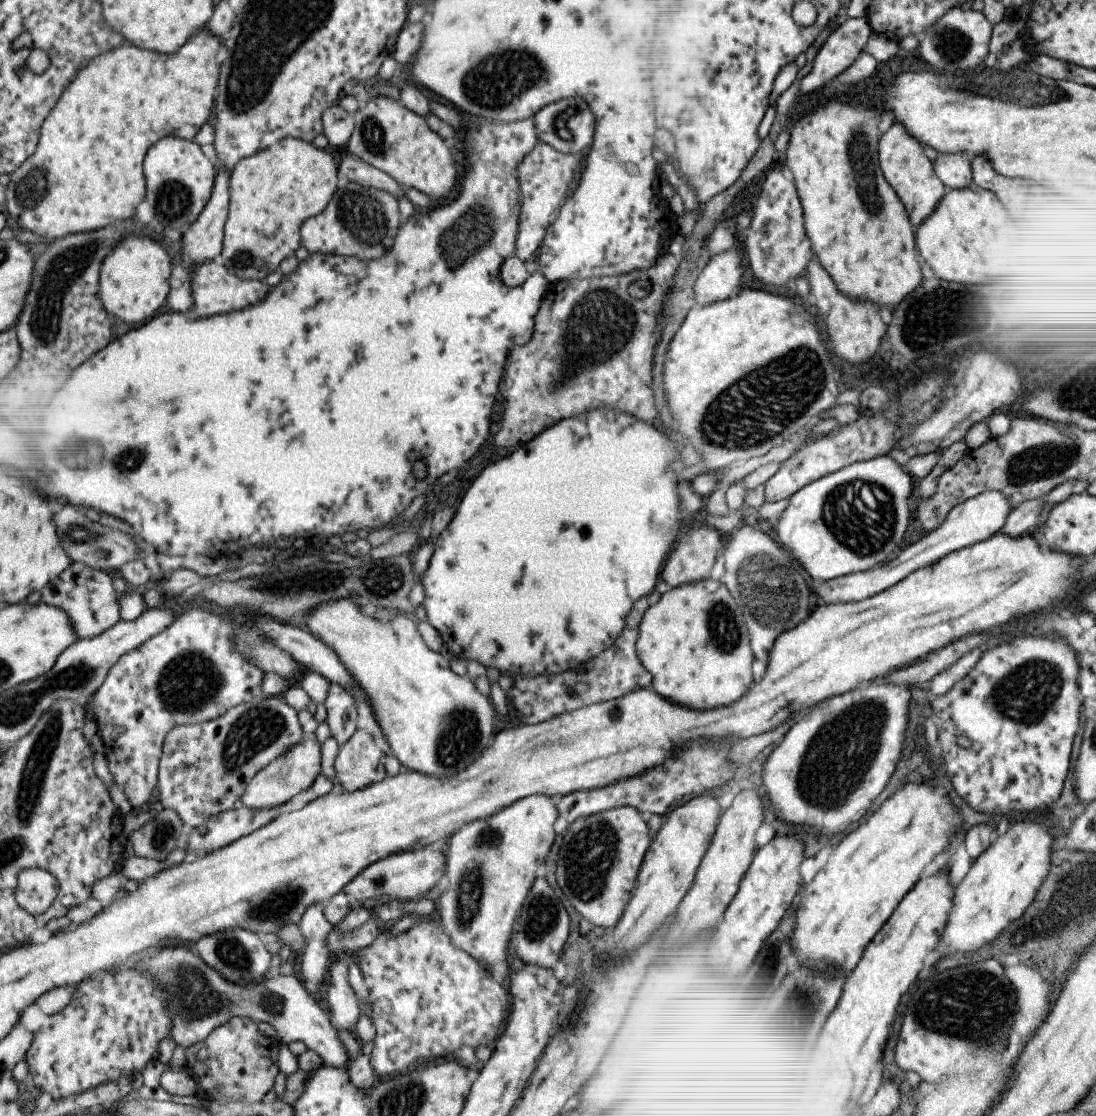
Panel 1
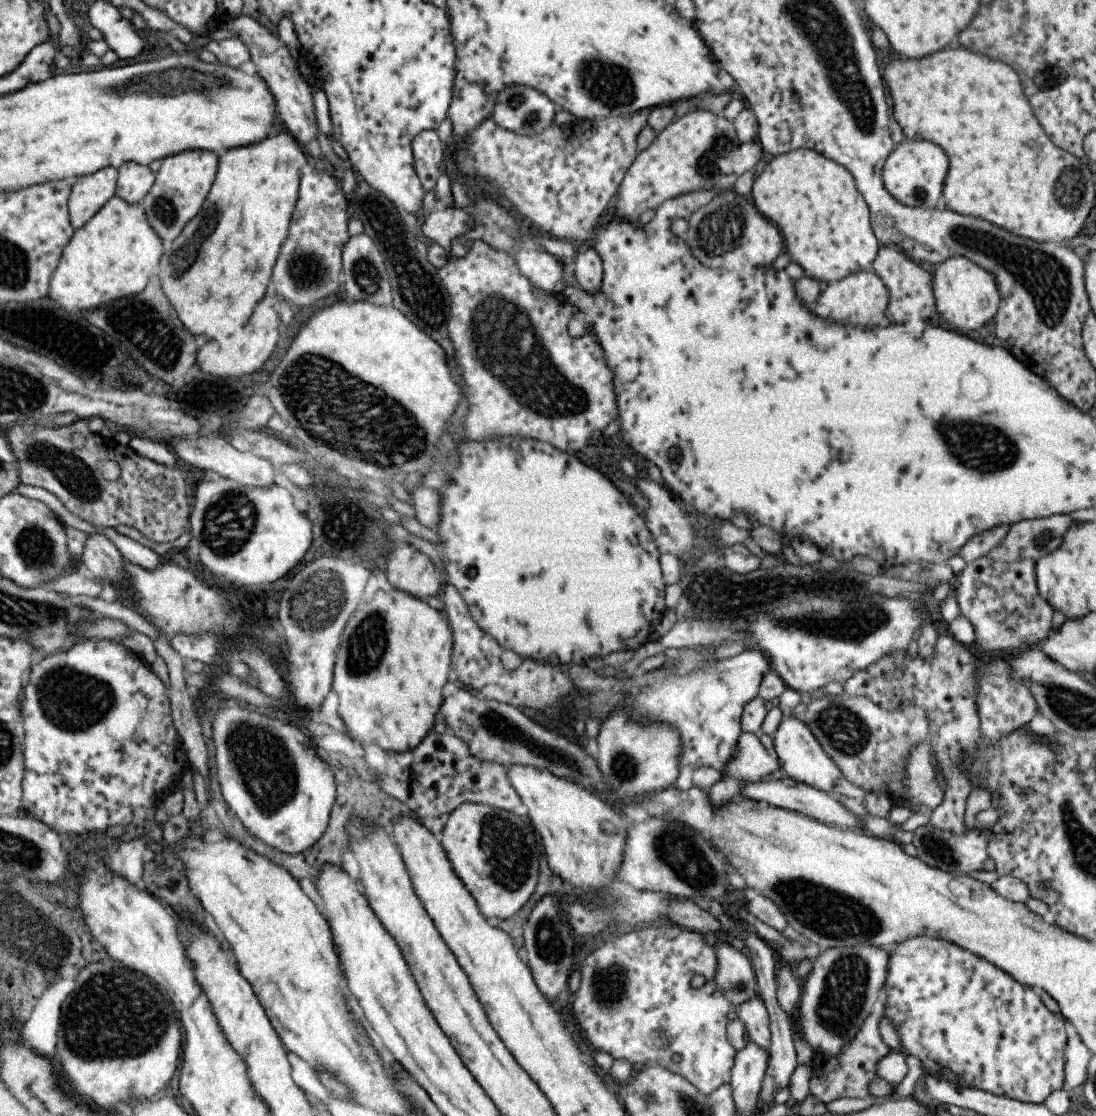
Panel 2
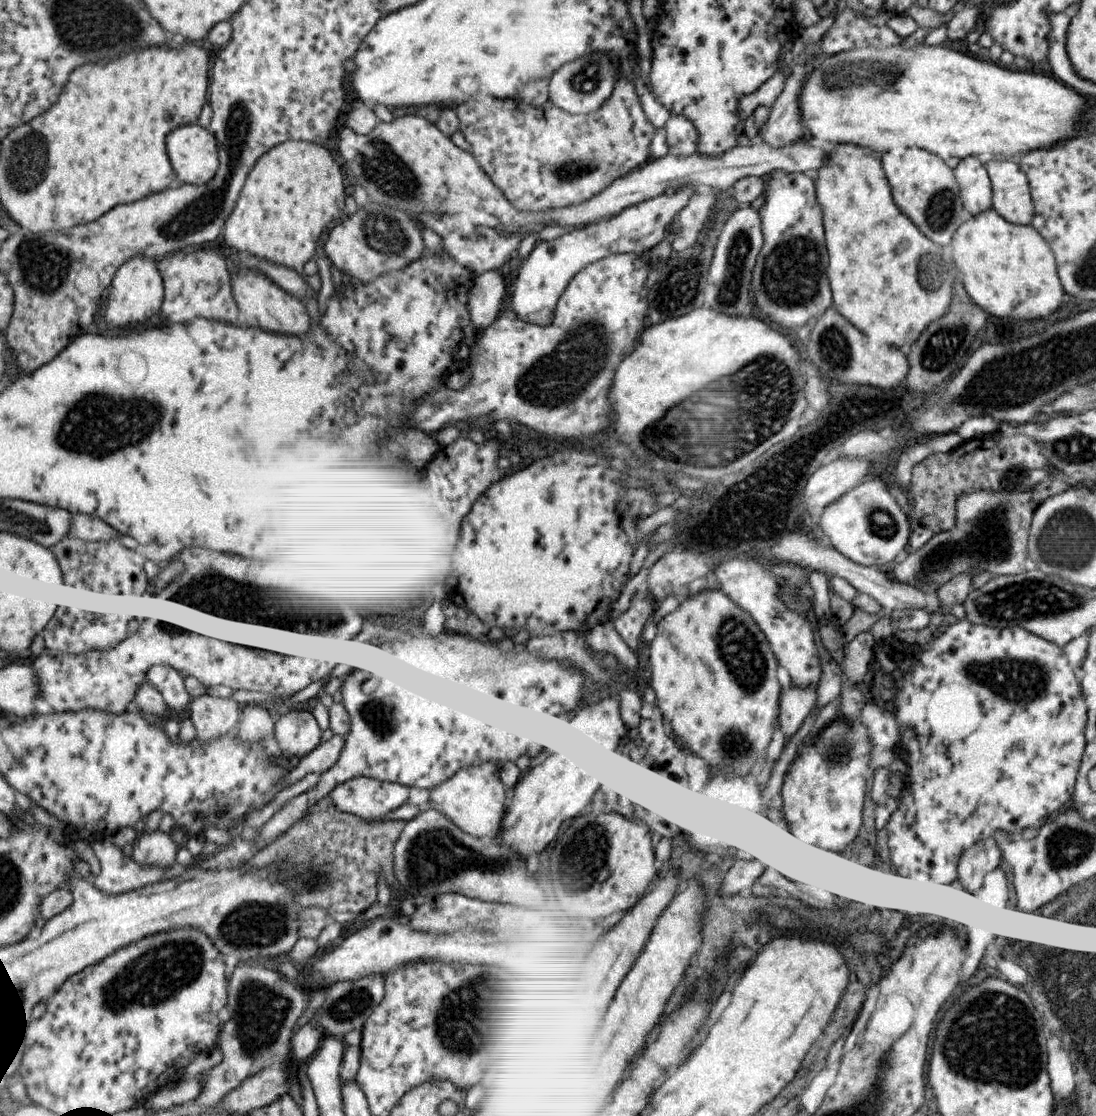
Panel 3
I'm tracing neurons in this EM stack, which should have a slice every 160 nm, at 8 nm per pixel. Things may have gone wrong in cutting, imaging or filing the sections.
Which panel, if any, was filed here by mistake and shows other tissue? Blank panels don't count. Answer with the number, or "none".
none

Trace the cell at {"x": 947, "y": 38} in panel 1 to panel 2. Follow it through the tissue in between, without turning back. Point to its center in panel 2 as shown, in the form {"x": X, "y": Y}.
{"x": 123, "y": 40}

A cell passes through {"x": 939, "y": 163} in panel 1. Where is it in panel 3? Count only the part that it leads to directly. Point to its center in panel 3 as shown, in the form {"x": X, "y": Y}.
{"x": 974, "y": 186}

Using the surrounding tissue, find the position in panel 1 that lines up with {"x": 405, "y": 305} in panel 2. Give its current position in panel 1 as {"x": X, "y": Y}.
{"x": 690, "y": 305}

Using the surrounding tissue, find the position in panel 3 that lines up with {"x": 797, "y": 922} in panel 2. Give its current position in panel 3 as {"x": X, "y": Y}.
{"x": 294, "y": 932}

